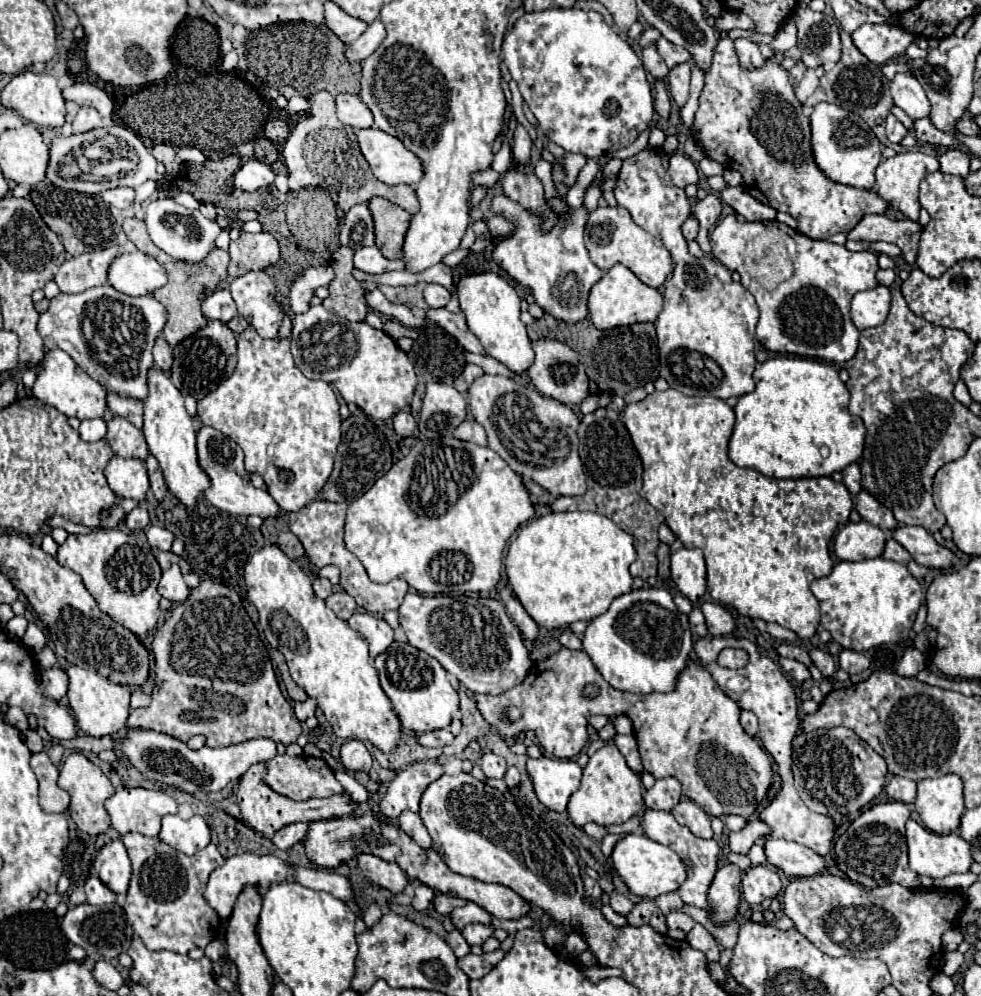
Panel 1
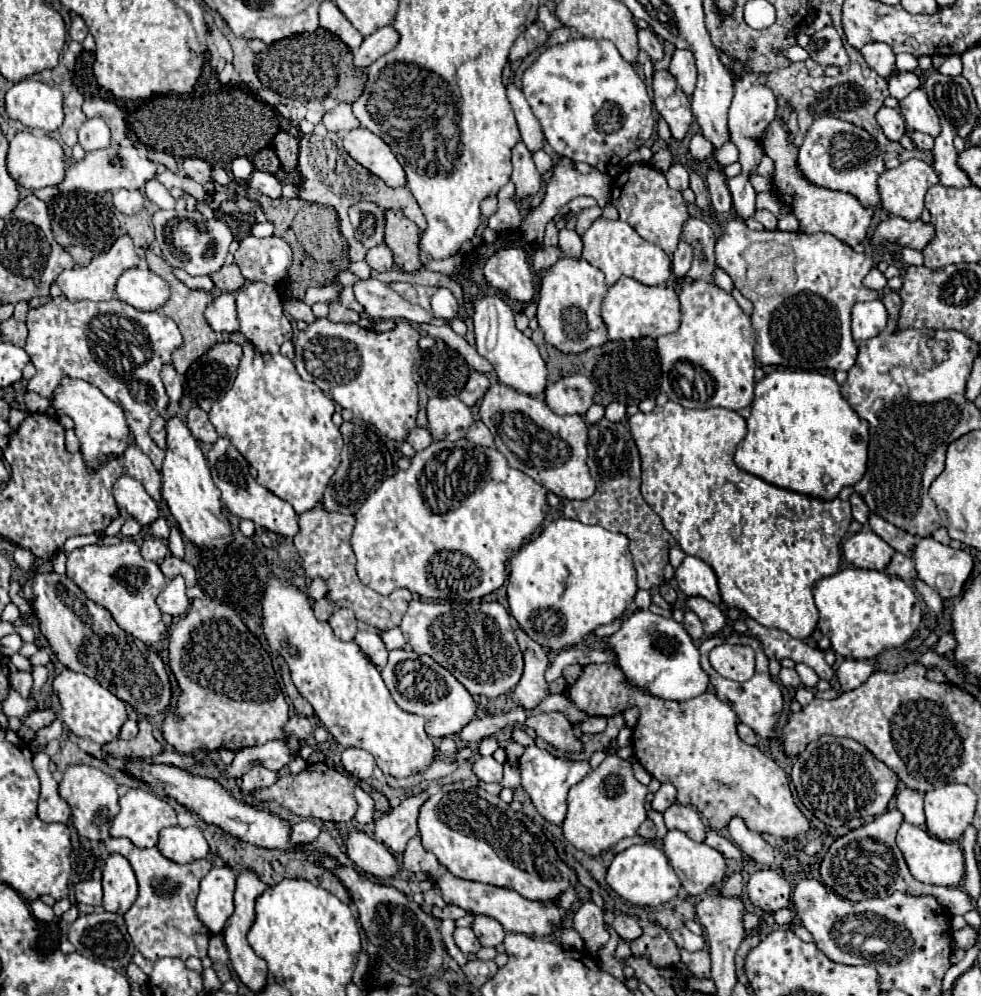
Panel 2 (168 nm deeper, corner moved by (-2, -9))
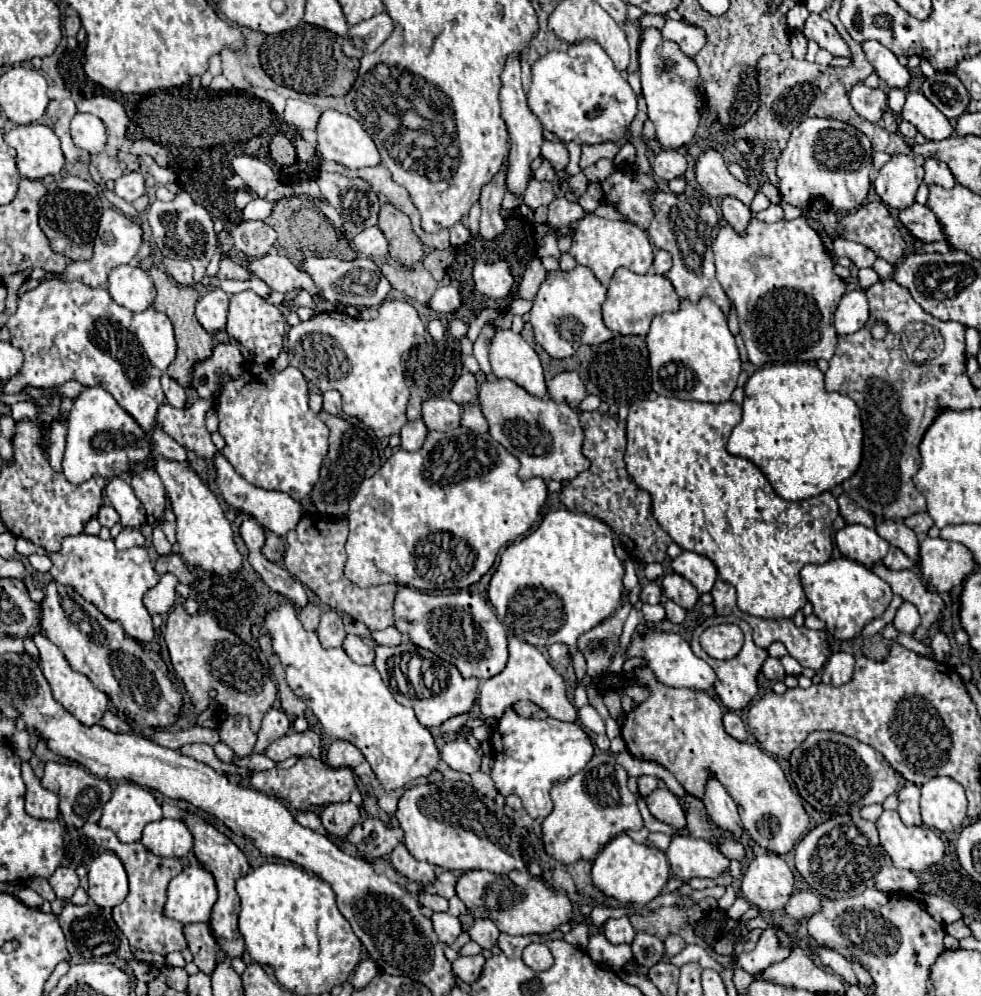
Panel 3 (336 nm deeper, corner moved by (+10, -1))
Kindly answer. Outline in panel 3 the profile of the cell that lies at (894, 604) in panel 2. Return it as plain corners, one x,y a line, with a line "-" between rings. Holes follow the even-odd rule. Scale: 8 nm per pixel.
850,558
828,560
826,564
808,564
800,572
802,588
808,602
814,608
814,614
826,624
826,630
836,640
854,640
862,630
876,618
880,618
890,606
894,594
888,582
876,576
870,568

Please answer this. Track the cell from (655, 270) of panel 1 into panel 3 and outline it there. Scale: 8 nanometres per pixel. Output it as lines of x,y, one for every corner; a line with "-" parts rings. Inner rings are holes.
586,214
582,220
578,220
578,226
574,230
572,238
572,248
570,254
576,258
578,264
584,264
592,268
594,276
606,286
614,274
616,268
624,266
636,274
646,274
652,268
654,254
652,254
652,244
646,236
644,230
630,222
622,220
606,220
596,214

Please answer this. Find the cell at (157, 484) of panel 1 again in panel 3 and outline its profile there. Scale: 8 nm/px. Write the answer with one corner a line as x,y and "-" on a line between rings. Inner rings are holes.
42,280
38,288
18,298
18,310
10,316
6,326
12,334
12,346
24,354
20,374
10,378
10,382
4,386
6,394
22,392
24,388
20,388
20,382
32,388
54,388
68,380
76,380
82,386
102,386
144,432
152,430
156,410
164,402
160,376
176,356
174,330
166,314
154,310
152,306
144,312
130,312
128,308
116,304
106,288
88,288
82,282

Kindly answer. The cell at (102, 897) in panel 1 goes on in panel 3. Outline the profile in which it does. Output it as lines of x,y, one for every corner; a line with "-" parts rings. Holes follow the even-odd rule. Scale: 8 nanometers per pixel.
60,866
60,868
52,874
52,878
50,878
50,886
52,886
52,890
56,892
58,898
70,900
72,894
74,894
74,892
78,890
78,886
80,886
80,878
78,878
78,874
76,874
72,868

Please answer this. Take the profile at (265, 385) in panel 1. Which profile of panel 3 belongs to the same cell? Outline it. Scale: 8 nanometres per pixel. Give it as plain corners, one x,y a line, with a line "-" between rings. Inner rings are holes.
288,366
282,372
272,372
266,382
258,378
246,380
242,376
232,378
230,374
224,374
218,386
220,394
214,408
218,414
218,432
226,440
226,448
222,450
222,454
228,458
228,462
254,486
286,492
298,502
306,498
320,476
320,464
328,452
328,426
324,426
324,422
310,410
310,390
300,370

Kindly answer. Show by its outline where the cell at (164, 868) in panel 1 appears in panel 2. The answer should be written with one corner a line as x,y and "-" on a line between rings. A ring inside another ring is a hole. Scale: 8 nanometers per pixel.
108,838
104,846
110,854
122,854
130,862
138,878
138,898
132,908
124,914
126,928
134,940
136,950
148,960
160,960
164,956
174,956
182,960
190,956
204,958
208,950
210,932
196,918
194,902
200,878
204,878
212,868
210,862
196,860
190,864
176,864
164,858
158,848
136,848
132,846
132,842
128,842
128,838

